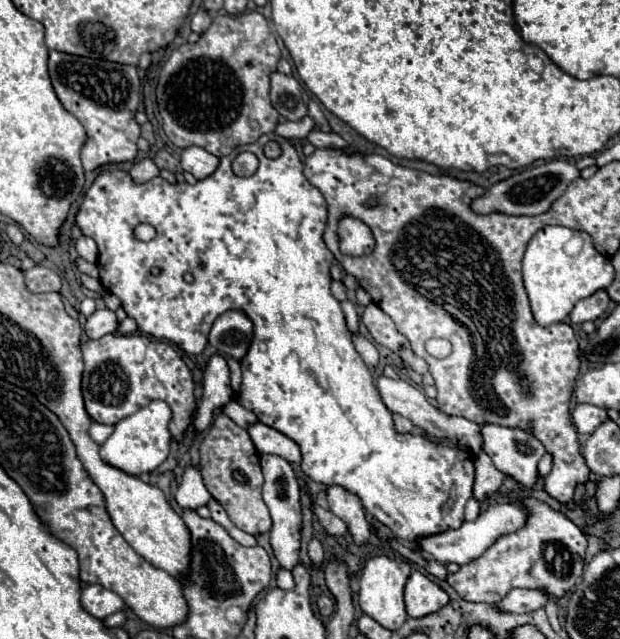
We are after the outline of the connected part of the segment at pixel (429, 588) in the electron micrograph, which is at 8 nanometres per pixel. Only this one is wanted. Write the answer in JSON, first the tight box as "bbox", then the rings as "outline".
{"bbox":[405,571,449,617],"outline":[[[413,571],[405,585],[405,607],[409,617],[423,617],[449,603],[449,595],[427,575]]]}

